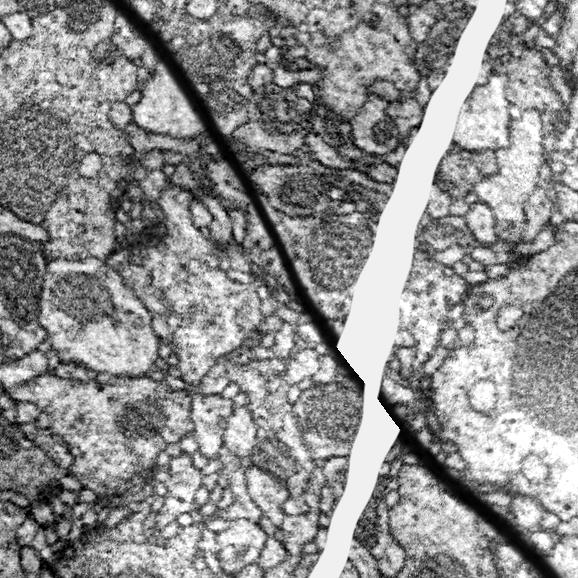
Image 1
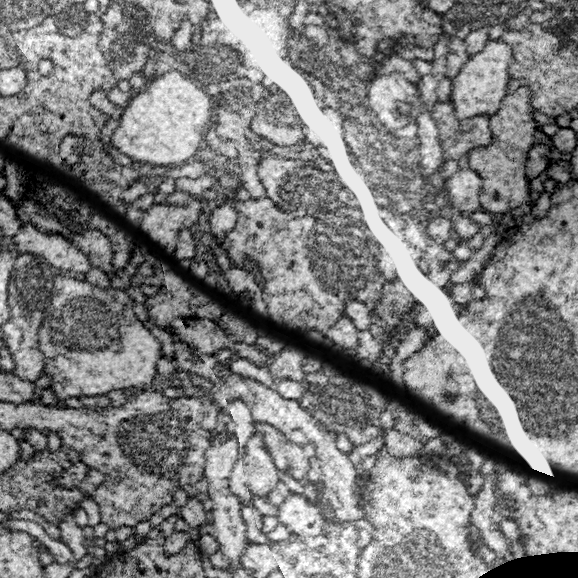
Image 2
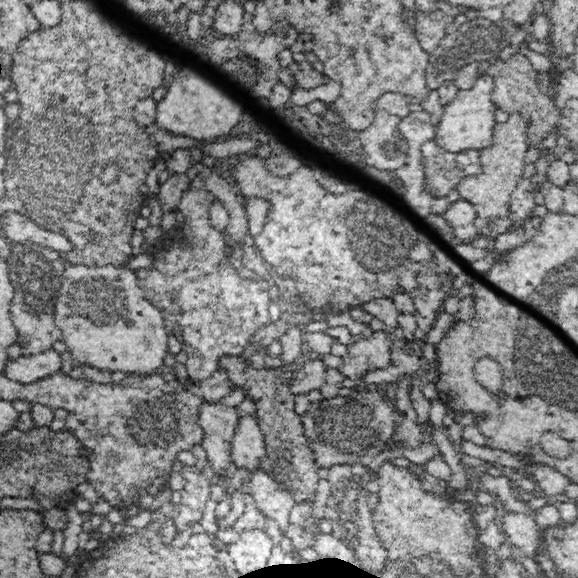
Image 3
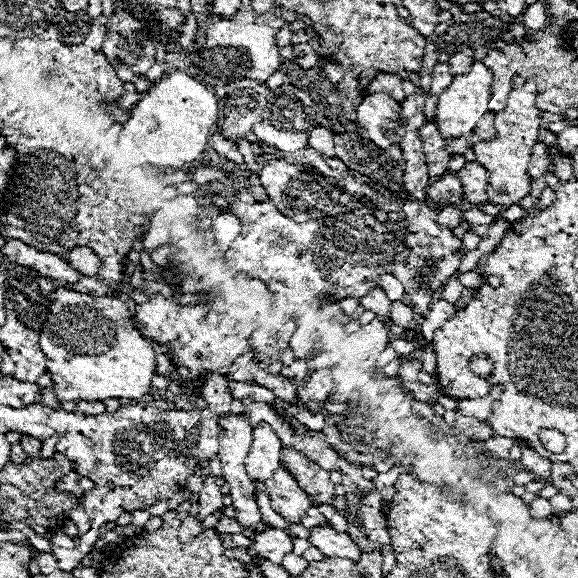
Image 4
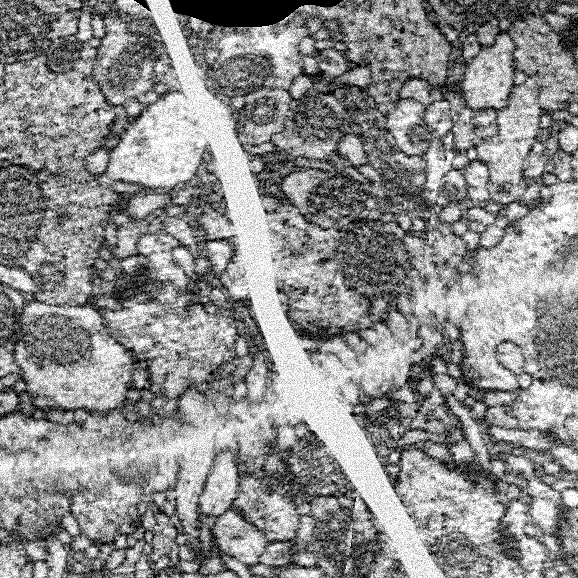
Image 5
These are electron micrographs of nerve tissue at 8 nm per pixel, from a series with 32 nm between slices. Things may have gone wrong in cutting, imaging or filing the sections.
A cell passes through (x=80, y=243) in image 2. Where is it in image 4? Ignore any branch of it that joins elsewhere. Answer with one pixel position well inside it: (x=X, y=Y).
(x=82, y=259)

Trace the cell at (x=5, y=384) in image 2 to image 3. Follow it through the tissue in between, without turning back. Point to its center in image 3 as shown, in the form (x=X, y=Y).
(x=27, y=371)

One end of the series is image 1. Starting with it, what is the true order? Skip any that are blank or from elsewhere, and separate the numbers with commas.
1, 3, 5, 4, 2

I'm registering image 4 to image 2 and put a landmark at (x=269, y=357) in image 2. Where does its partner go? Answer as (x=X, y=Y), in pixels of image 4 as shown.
(x=294, y=388)

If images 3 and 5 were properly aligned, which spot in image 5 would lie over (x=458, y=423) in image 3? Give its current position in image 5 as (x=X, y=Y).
(x=482, y=404)

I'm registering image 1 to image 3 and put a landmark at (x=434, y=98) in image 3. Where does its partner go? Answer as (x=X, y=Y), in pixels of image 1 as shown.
(x=423, y=85)

